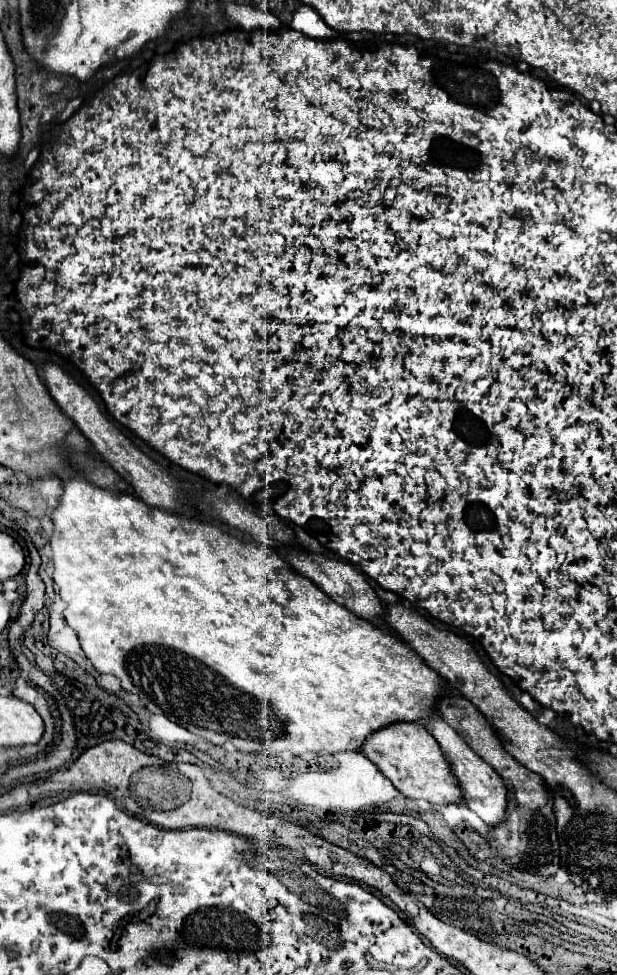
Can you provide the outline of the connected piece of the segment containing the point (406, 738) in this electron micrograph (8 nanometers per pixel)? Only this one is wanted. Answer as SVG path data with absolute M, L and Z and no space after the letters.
M395 722L385 726L365 740L361 754L365 754L407 798L421 798L431 804L453 804L461 800L461 792L455 778L451 778L449 764L445 762L439 744L423 724Z

